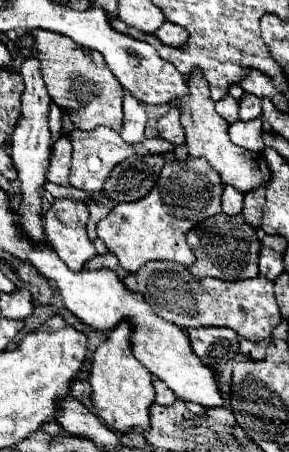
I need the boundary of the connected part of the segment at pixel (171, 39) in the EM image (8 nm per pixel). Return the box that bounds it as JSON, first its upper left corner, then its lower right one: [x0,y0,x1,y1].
[156,21,188,47]

